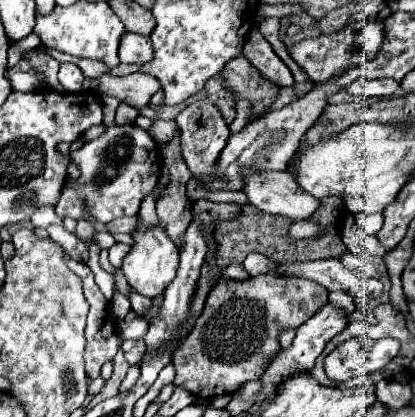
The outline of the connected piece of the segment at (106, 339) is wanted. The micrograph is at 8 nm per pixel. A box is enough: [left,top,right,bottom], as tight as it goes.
[63,254,123,378]

